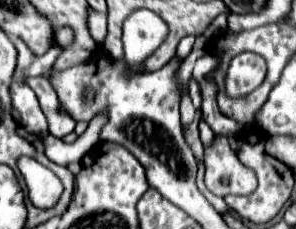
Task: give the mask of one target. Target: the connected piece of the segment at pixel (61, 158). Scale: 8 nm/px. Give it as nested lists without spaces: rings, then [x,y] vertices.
[[[100,112],[98,116],[94,116],[94,120],[90,120],[90,124],[88,124],[88,130],[74,144],[68,144],[68,142],[64,142],[60,138],[54,138],[54,136],[46,136],[44,138],[46,156],[60,166],[66,166],[70,162],[80,162],[82,156],[94,144],[98,144],[102,124],[106,124],[106,112]]]

